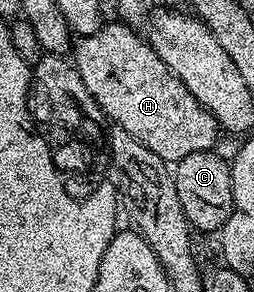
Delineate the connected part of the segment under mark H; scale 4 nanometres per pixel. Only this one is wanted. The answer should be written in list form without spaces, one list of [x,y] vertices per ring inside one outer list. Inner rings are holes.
[[[118,19],[103,24],[100,31],[87,37],[78,37],[72,45],[72,60],[76,71],[80,71],[80,79],[84,79],[84,87],[88,87],[88,95],[96,99],[103,114],[112,119],[115,126],[123,128],[129,135],[148,147],[149,151],[158,155],[167,163],[177,163],[193,152],[213,150],[218,141],[220,126],[217,119],[202,106],[198,100],[184,87],[181,79],[170,70],[156,55],[149,40],[142,37],[137,28],[123,24]]]

